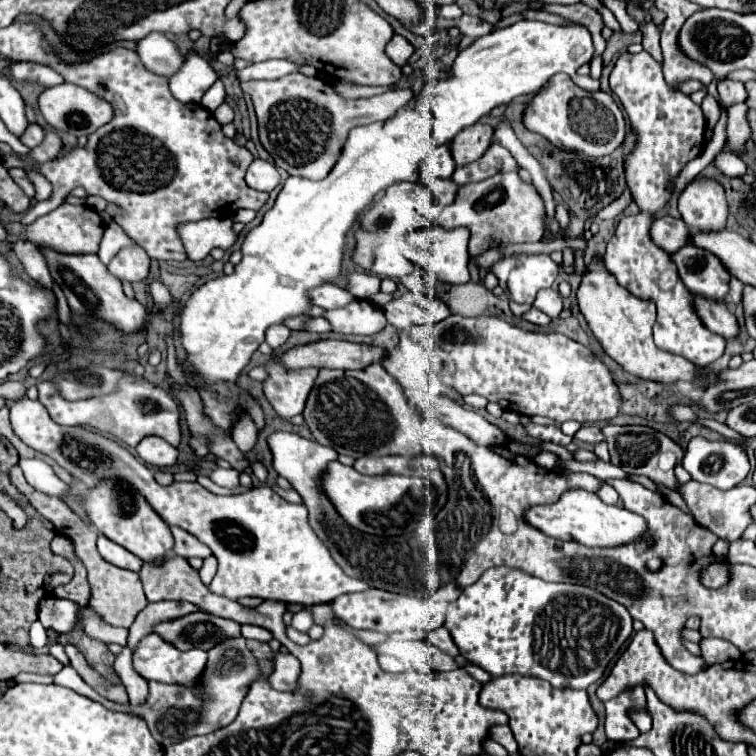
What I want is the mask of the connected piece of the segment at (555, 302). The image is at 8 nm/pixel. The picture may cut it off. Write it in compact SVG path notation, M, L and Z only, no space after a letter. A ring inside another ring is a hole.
M545 288L545 290L539 290L535 302L533 302L535 308L539 308L541 312L545 312L547 316L551 318L557 318L557 314L563 310L563 304L561 304L561 294L555 292L553 288Z

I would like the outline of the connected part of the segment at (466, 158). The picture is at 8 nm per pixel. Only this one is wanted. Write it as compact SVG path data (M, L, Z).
M477 122L461 130L451 142L451 154L455 164L465 166L479 160L481 154L485 154L485 150L491 146L491 142L493 142L493 128L489 124Z

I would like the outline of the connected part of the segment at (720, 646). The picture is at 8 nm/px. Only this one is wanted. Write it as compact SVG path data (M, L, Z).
M703 638L699 642L699 648L701 648L701 656L707 664L721 664L727 660L739 660L743 656L739 652L739 648L735 648L731 642L717 640L717 638Z

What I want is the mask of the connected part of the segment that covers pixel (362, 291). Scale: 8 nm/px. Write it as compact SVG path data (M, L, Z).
M353 272L349 274L349 284L347 290L355 296L355 298L369 298L373 294L379 292L379 284L381 278L375 274L363 274L363 272Z

